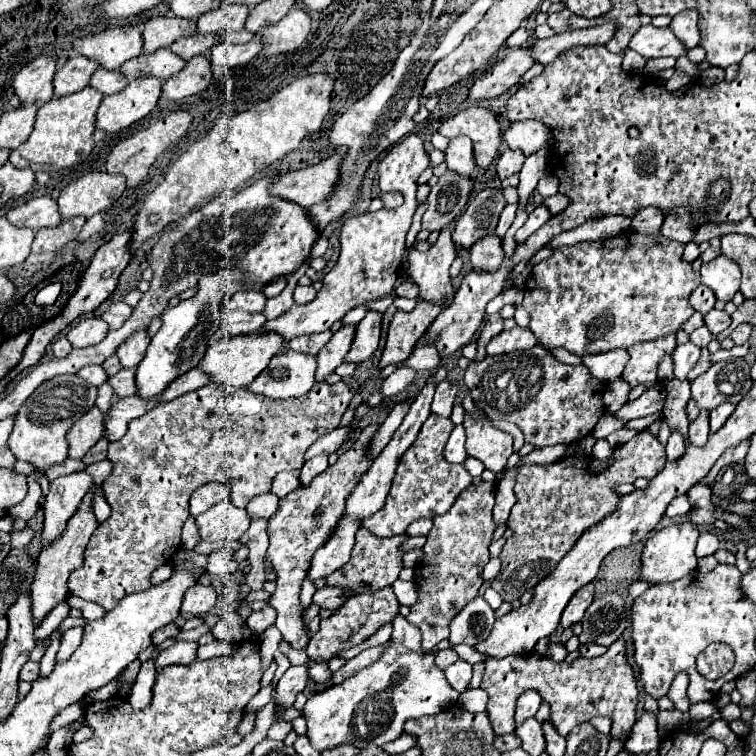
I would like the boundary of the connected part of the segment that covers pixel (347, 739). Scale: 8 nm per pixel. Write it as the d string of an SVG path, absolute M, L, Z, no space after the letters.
M397 616L393 620L391 640L395 642L395 650L391 644L373 666L357 672L341 684L315 692L307 700L303 706L303 718L307 720L307 736L313 748L323 752L345 744L355 746L355 742L361 740L369 744L387 744L401 736L409 718L435 716L457 702L459 692L449 686L443 670L433 664L433 654L421 650L421 634L417 632L417 626L409 624L405 616Z

